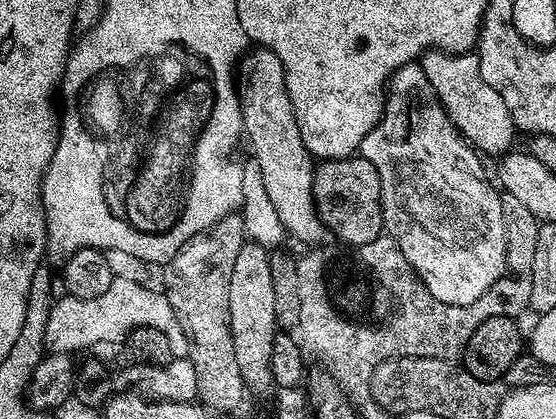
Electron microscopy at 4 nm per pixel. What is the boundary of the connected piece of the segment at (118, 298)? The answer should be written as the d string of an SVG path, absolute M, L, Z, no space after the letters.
M115 277L111 287L96 299L80 299L70 294L59 296L50 307L43 348L49 353L77 353L104 343L123 342L136 327L156 327L171 344L174 358L189 356L187 336L176 319L164 293L146 289L134 281Z

